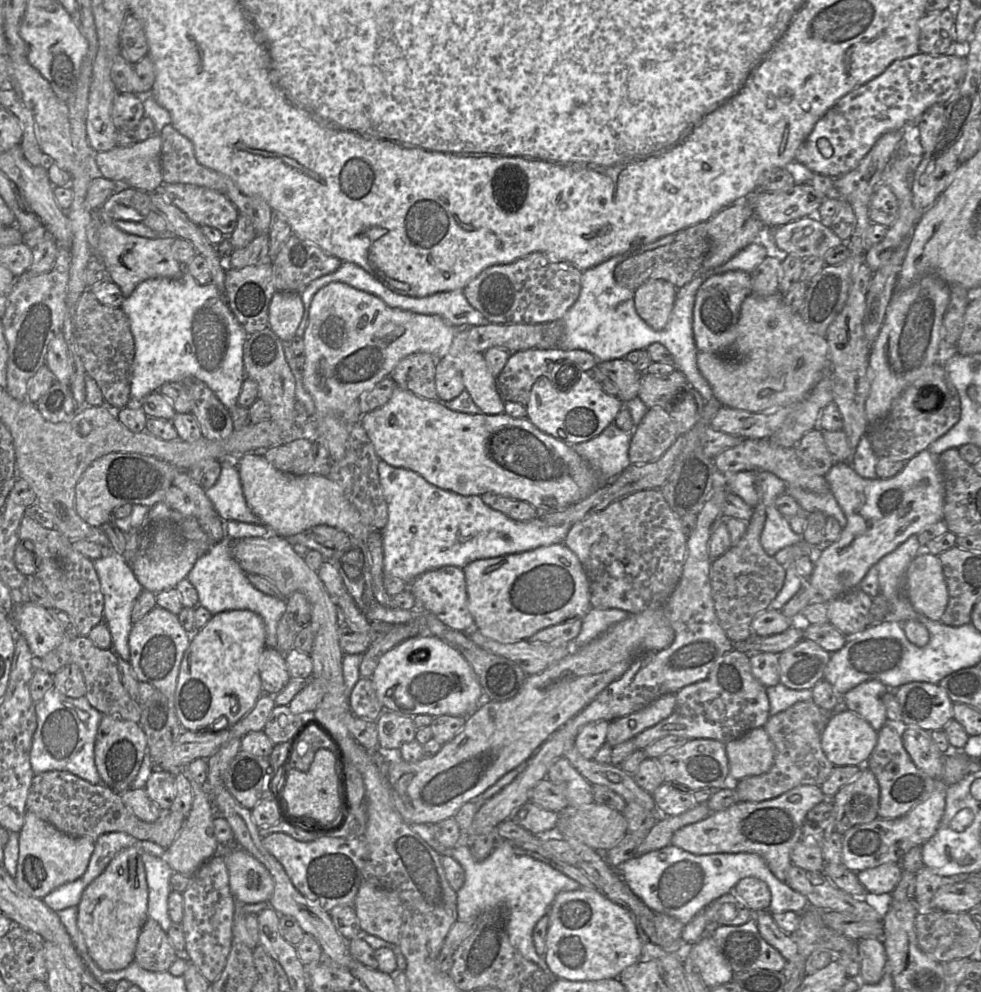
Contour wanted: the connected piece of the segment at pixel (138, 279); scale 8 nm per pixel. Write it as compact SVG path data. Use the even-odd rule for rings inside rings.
M102 220L97 229L98 256L106 271L107 279L119 286L125 298L130 296L143 281L154 278L179 278L184 267L174 258L174 238L147 239L124 233L113 221Z

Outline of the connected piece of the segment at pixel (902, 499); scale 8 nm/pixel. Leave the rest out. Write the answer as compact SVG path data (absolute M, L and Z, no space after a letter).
M924 450L911 458L906 462L903 470L896 476L888 479L866 479L858 475L849 463L834 463L827 474L824 476L830 487L830 492L833 494L838 505L842 509L846 516L847 524L843 528L839 538L828 545L822 546L818 553L814 556L814 566L811 575L808 578L809 583L814 587L817 592L818 599L814 602L825 602L828 603L831 600L847 593L857 587L859 587L860 582L863 580L865 575L868 573L869 569L875 565L881 558L890 552L894 551L899 545L904 543L910 536L918 535L925 527L931 526L936 522L943 520L943 508L944 508L944 482L943 477L938 465L937 456L930 453L928 450Z

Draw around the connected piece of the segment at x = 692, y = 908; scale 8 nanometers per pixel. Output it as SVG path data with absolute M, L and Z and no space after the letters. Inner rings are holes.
M669 844L632 857L617 870L629 889L651 910L672 916L684 924L720 896L733 892L735 885L746 877L756 877L767 884L771 893L768 909L771 914L787 911L801 913L809 905L806 896L776 878L764 859L755 853L696 855Z

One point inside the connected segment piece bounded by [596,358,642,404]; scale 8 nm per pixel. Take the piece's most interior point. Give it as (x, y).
(622, 373)

